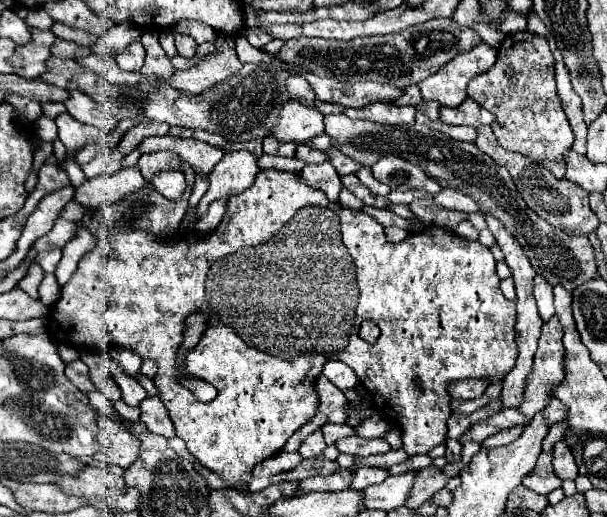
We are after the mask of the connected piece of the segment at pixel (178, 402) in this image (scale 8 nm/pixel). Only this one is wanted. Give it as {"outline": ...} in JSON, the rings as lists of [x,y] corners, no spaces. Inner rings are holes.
{"outline":[[[261,170],[245,192],[239,196],[231,196],[227,200],[227,208],[221,220],[221,226],[215,232],[209,232],[203,236],[199,242],[165,242],[163,238],[151,234],[149,230],[143,228],[123,228],[123,230],[111,230],[111,236],[107,234],[107,228],[99,228],[97,234],[97,248],[89,254],[85,254],[79,262],[77,272],[71,276],[69,286],[65,284],[61,288],[59,300],[51,306],[51,316],[47,324],[47,334],[55,338],[55,342],[71,344],[75,348],[103,348],[103,346],[117,346],[117,348],[127,348],[135,354],[139,354],[143,360],[155,360],[159,370],[155,378],[155,386],[159,390],[159,398],[165,402],[165,408],[169,410],[169,416],[175,424],[177,436],[187,442],[189,452],[209,470],[221,474],[229,484],[237,486],[243,482],[251,480],[253,468],[263,462],[269,456],[275,456],[277,452],[283,450],[285,442],[293,432],[297,432],[303,422],[307,422],[315,410],[317,410],[317,394],[313,390],[313,384],[317,376],[321,374],[321,368],[327,360],[341,360],[353,372],[357,374],[359,382],[365,386],[365,390],[371,394],[373,400],[377,400],[377,410],[383,412],[387,420],[395,422],[401,428],[401,438],[403,438],[403,450],[411,456],[417,454],[429,454],[435,446],[443,444],[447,438],[447,418],[451,416],[451,396],[447,392],[447,386],[457,380],[467,380],[467,378],[479,378],[479,380],[489,380],[491,384],[501,382],[507,376],[507,370],[515,366],[517,358],[517,344],[515,344],[515,302],[507,300],[499,288],[499,276],[495,272],[495,258],[489,252],[487,246],[475,242],[475,240],[465,240],[457,236],[455,232],[443,230],[439,226],[429,226],[427,232],[411,232],[403,242],[391,244],[385,240],[383,226],[375,222],[371,216],[363,214],[363,210],[349,210],[343,208],[337,202],[329,202],[327,196],[305,184],[299,174],[283,172],[283,170]],[[347,226],[347,246],[343,242],[343,228]],[[203,312],[207,316],[207,328],[199,340],[199,344],[189,350],[183,358],[183,364],[177,358],[179,346],[183,342],[183,332],[185,332],[185,320],[195,314]],[[363,320],[371,320],[379,326],[381,336],[377,344],[367,344],[359,338],[359,326]],[[183,376],[189,378],[205,380],[217,388],[217,398],[211,402],[199,402],[191,390],[187,390],[179,380]]]}

